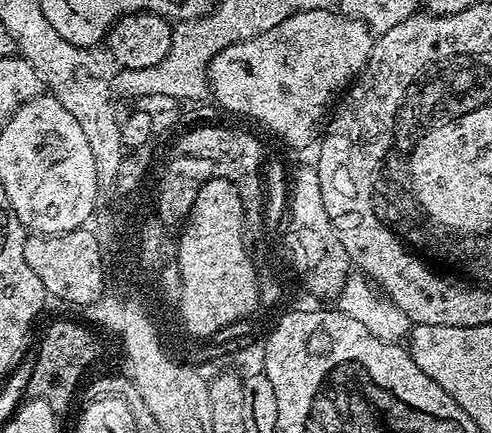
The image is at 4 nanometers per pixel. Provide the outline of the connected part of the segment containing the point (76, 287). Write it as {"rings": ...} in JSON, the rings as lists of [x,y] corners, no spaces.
{"rings":[[[83,227],[60,234],[33,232],[24,238],[26,263],[30,263],[30,271],[42,279],[46,293],[53,298],[56,296],[73,301],[79,307],[92,305],[105,294],[106,282],[102,273],[97,234],[89,229]]]}

